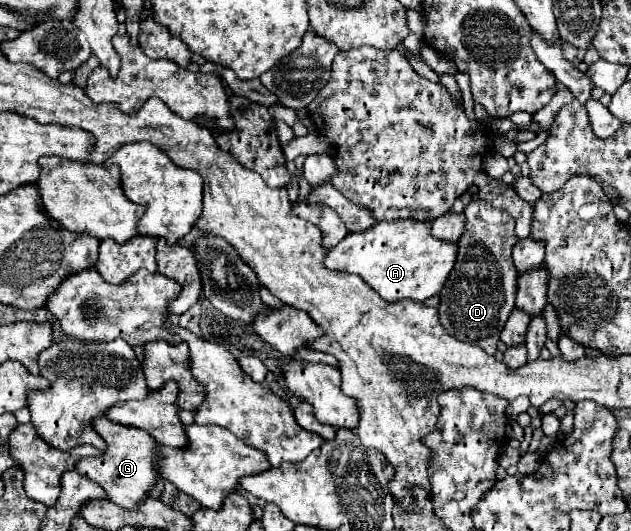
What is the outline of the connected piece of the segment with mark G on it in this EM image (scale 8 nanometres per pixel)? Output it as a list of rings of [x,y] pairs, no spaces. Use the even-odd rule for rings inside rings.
[[[105,417],[91,419],[91,423],[93,423],[93,429],[107,443],[107,449],[99,457],[81,459],[81,463],[77,463],[75,469],[81,475],[89,477],[91,481],[99,483],[103,487],[103,491],[107,493],[109,501],[113,501],[125,509],[139,507],[141,499],[145,499],[149,495],[149,489],[155,485],[155,479],[159,477],[159,473],[153,467],[155,459],[161,457],[161,453],[157,449],[159,447],[157,441],[149,433],[145,433],[137,427],[125,427],[121,423],[113,423]]]

